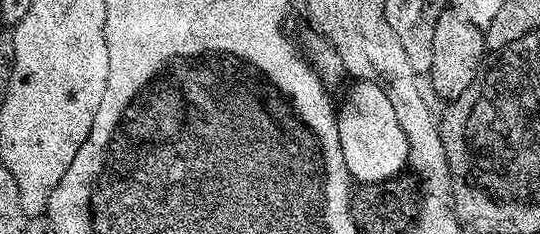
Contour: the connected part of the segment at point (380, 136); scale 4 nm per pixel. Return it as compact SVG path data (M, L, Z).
M370 82L352 83L345 99L336 107L339 144L343 144L343 160L354 183L385 182L400 175L409 161L407 136L399 128L399 116L391 108L391 100L379 84Z

